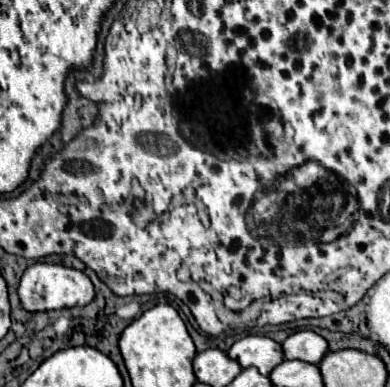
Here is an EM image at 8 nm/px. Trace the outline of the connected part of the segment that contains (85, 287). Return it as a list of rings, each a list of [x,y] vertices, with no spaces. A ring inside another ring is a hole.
[[[34,263],[30,265],[18,285],[18,297],[26,311],[52,311],[52,309],[66,309],[66,307],[84,307],[94,299],[94,287],[90,279],[72,267],[52,265],[52,263]]]

